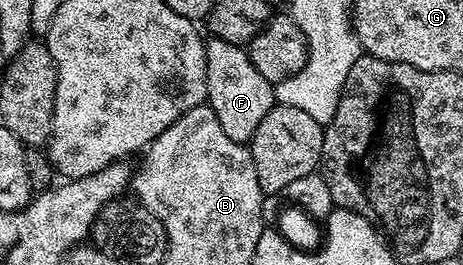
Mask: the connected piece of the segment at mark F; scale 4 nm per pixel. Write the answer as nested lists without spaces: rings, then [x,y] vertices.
[[[209,40],[204,46],[206,51],[206,104],[218,115],[222,131],[235,141],[251,142],[258,123],[276,104],[276,91],[273,82],[262,79],[258,67],[250,63],[247,48],[243,45]]]

